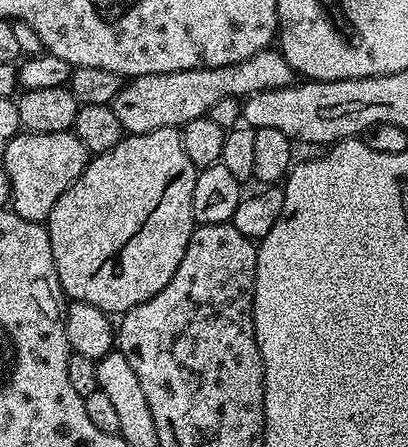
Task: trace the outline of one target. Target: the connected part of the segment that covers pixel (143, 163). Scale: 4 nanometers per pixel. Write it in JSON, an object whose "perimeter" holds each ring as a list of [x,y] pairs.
{"perimeter":[[[163,128],[137,136],[128,134],[110,150],[93,155],[84,173],[54,202],[46,227],[54,266],[65,297],[90,302],[109,314],[123,314],[154,298],[178,270],[192,237],[192,199],[197,169],[182,146],[180,128]]]}

